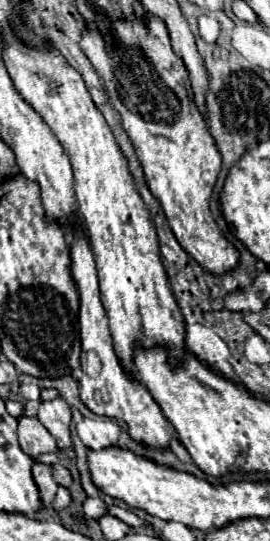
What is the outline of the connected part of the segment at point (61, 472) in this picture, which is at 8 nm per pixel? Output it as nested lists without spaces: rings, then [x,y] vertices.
[[[53,465],[53,477],[55,477],[55,481],[57,481],[61,487],[71,489],[71,485],[73,485],[73,475],[71,475],[71,471],[65,469],[63,465]]]

